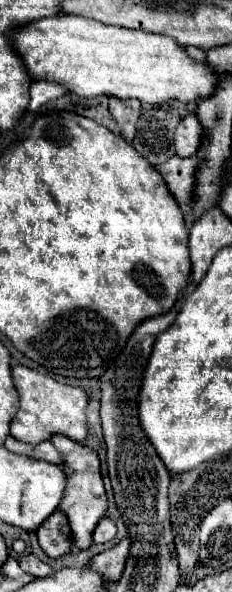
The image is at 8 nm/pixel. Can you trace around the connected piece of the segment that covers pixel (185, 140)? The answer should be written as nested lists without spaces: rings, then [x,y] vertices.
[[[188,113],[180,125],[176,127],[174,133],[174,147],[176,147],[176,155],[178,157],[190,157],[194,155],[200,145],[202,145],[202,137],[204,137],[204,129],[196,117],[196,113]]]

